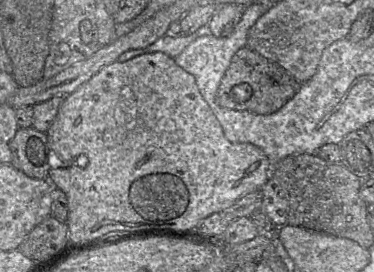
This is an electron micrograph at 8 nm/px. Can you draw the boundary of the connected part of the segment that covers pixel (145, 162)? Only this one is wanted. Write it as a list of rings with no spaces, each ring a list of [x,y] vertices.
[[[163,52],[142,54],[125,62],[117,60],[102,67],[88,81],[63,98],[46,136],[54,153],[54,166],[49,170],[47,180],[66,195],[68,216],[65,223],[68,228],[68,240],[77,243],[111,230],[153,227],[174,230],[196,229],[209,215],[228,210],[245,195],[262,189],[273,170],[273,165],[261,148],[251,143],[232,143],[225,137],[218,119],[200,93],[194,76],[179,66],[174,58]]]

